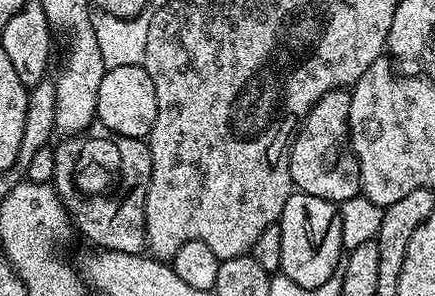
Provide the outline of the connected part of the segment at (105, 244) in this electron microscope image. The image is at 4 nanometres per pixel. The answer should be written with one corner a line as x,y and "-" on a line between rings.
111,133
101,134
101,139
72,137
69,143
55,148
56,174
54,186
59,193
71,222
89,239
97,243
97,248
118,253
141,254
145,250
146,237
146,197
152,180
152,155
143,139
131,139

